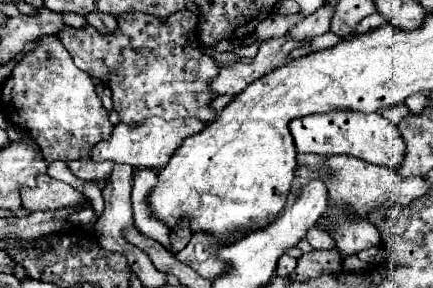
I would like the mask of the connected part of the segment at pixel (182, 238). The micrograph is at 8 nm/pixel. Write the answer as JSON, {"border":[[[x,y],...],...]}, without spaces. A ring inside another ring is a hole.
{"border":[[[181,226],[181,230],[171,230],[169,232],[169,238],[171,238],[171,244],[169,244],[169,252],[171,254],[177,254],[179,250],[183,250],[187,246],[187,242],[191,240],[191,230],[189,226]]]}

